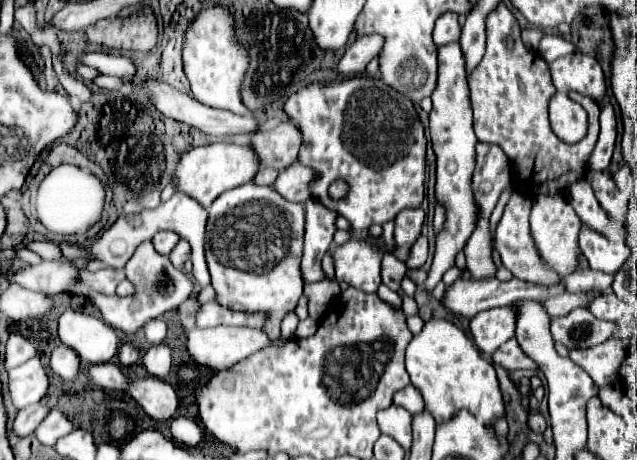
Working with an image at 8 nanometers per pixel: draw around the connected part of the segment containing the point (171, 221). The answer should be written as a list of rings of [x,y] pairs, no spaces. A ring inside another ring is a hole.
[[[175,193],[167,203],[159,205],[153,211],[143,211],[139,215],[119,215],[117,221],[103,231],[103,235],[99,239],[95,239],[91,245],[85,247],[87,251],[87,259],[67,259],[61,257],[61,263],[71,263],[73,267],[87,269],[89,261],[101,261],[113,269],[123,269],[127,265],[127,261],[131,259],[131,255],[135,253],[135,249],[143,243],[149,241],[159,229],[171,229],[175,231],[179,237],[187,239],[191,243],[191,261],[193,261],[193,277],[197,279],[199,285],[209,285],[209,271],[207,271],[207,263],[205,263],[205,253],[203,253],[203,239],[205,239],[205,223],[207,223],[207,211],[191,197],[183,195],[183,193]]]

